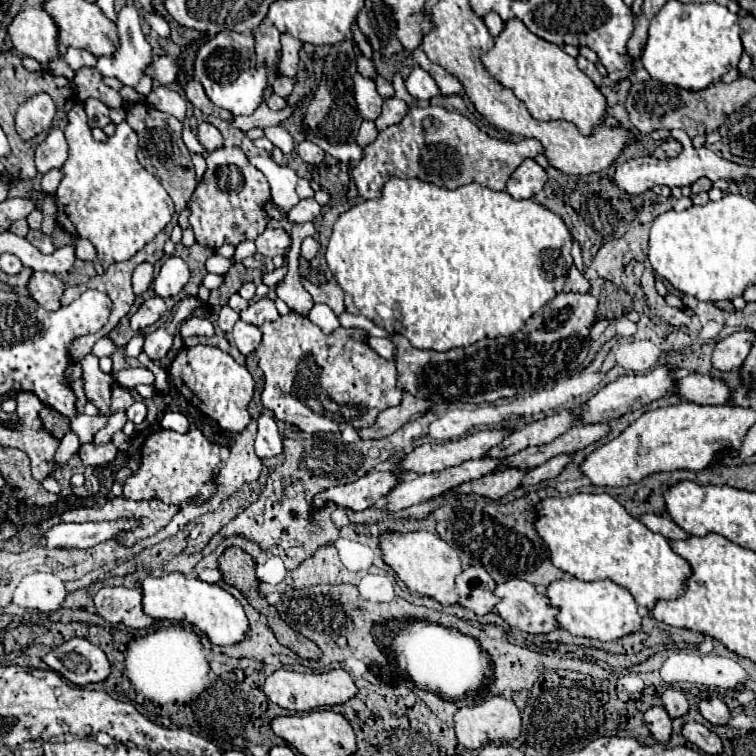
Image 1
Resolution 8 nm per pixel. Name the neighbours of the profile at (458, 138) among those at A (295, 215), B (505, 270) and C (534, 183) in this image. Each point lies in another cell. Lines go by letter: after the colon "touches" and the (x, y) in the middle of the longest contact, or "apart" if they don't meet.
A: apart
B: touches (434, 184)
C: touches (515, 171)

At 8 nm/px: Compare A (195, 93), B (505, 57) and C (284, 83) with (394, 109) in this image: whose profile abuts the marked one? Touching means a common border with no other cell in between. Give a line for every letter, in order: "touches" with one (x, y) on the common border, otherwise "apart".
A: apart
B: apart
C: apart

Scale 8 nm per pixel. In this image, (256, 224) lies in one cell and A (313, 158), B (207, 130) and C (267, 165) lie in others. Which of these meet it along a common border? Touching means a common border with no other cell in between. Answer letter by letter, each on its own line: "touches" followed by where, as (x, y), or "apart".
A: apart
B: touches (214, 150)
C: touches (263, 176)

